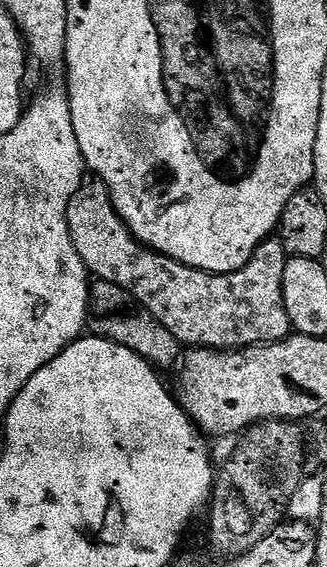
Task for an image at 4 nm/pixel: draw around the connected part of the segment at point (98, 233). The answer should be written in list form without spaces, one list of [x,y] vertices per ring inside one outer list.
[[[98,181],[84,182],[73,193],[67,206],[67,225],[69,237],[87,266],[88,272],[96,280],[112,283],[125,289],[137,300],[184,348],[207,347],[211,351],[238,351],[240,347],[258,347],[265,343],[276,343],[292,334],[289,313],[286,312],[285,296],[282,292],[285,265],[288,253],[285,245],[277,237],[267,239],[255,251],[253,258],[244,267],[233,273],[214,275],[201,269],[193,269],[181,261],[173,261],[161,253],[151,250],[143,243],[138,243],[131,230],[123,224],[123,218],[111,204],[107,186]]]

